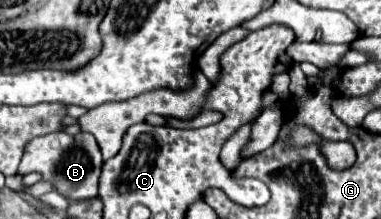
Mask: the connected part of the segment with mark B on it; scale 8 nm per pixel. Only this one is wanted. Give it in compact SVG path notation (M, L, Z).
M53 132L53 134L37 136L25 146L25 152L19 164L19 174L25 176L29 172L39 172L43 174L45 180L51 180L63 196L67 196L71 202L79 202L79 200L91 200L97 196L101 164L103 164L103 158L91 134L81 132L77 136L71 136L67 132Z

